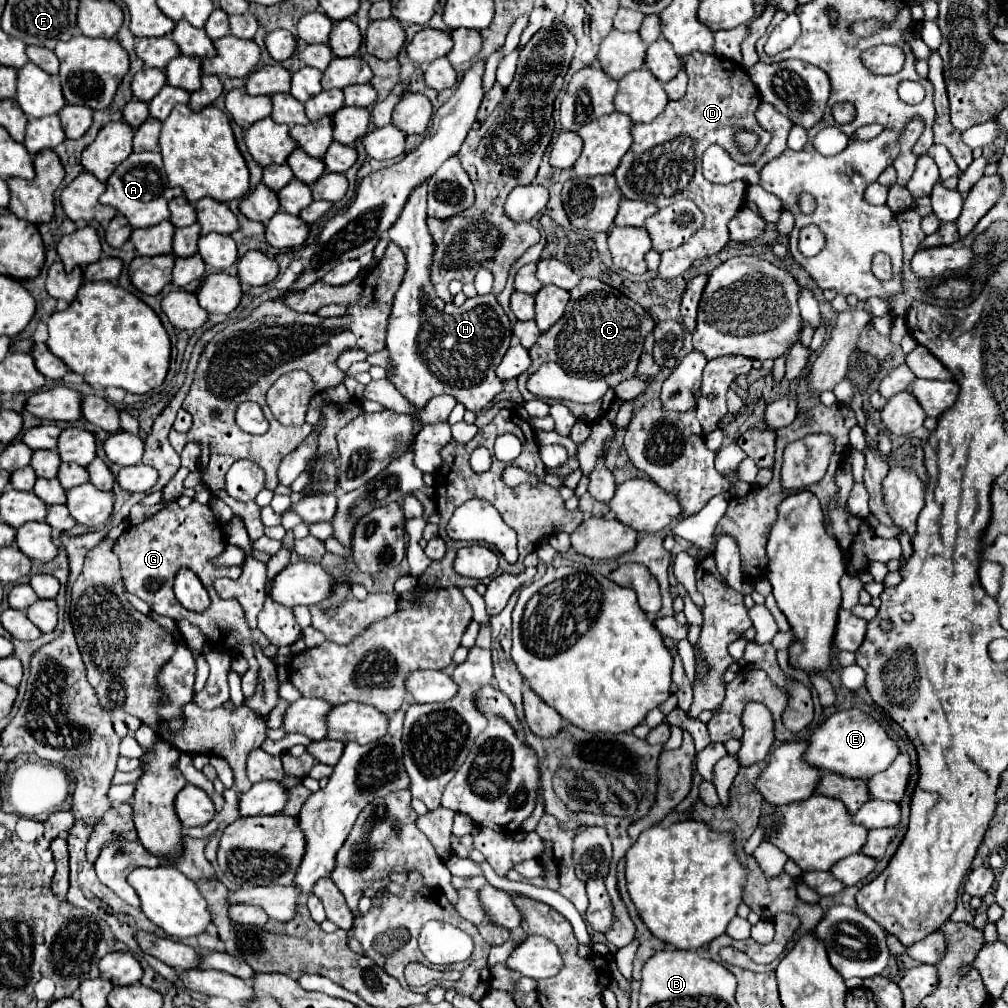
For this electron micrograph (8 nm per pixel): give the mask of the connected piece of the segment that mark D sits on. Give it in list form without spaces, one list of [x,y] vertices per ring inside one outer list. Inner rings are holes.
[[[694,51],[692,55],[686,57],[684,71],[688,73],[686,95],[678,101],[670,101],[654,121],[632,127],[634,145],[614,171],[618,187],[626,199],[648,201],[656,203],[658,207],[666,207],[676,199],[692,199],[706,217],[700,233],[696,233],[688,243],[662,253],[662,261],[658,267],[658,275],[662,279],[678,277],[696,259],[720,253],[730,241],[728,223],[746,205],[746,187],[748,187],[746,181],[714,185],[704,179],[702,175],[704,151],[710,145],[720,145],[730,153],[730,157],[736,163],[744,165],[748,157],[752,157],[754,159],[752,163],[756,163],[758,157],[764,153],[764,147],[772,139],[772,135],[768,135],[768,131],[764,131],[754,117],[754,111],[760,105],[760,95],[752,85],[752,81],[748,79],[748,73],[744,71],[742,65]],[[740,127],[748,127],[760,137],[760,143],[756,151],[752,151],[752,155],[740,155],[740,151],[736,151],[736,145],[732,143],[732,135]]]

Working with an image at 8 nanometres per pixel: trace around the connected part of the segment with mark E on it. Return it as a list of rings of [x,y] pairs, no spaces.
[[[860,709],[838,711],[830,715],[810,737],[810,747],[806,751],[806,761],[812,761],[818,769],[828,769],[846,777],[870,779],[872,775],[890,767],[890,763],[900,755],[900,747],[886,733],[886,729]]]

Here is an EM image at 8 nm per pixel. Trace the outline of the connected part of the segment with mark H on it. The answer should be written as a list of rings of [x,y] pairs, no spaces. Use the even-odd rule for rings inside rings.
[[[426,187],[412,191],[412,199],[408,199],[400,219],[394,223],[392,231],[388,231],[388,239],[396,243],[408,259],[408,271],[396,293],[392,315],[388,319],[386,349],[392,359],[390,381],[414,405],[424,405],[428,399],[444,393],[452,395],[468,411],[480,413],[498,393],[504,391],[504,383],[494,371],[510,347],[512,331],[508,315],[492,293],[466,299],[462,307],[444,303],[436,295],[430,279],[434,239],[426,225]]]

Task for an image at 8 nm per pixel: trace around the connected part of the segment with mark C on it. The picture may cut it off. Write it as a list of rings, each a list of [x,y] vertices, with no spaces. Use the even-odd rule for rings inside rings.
[[[582,279],[580,285],[576,285],[570,291],[570,295],[572,297],[562,319],[554,327],[550,327],[546,333],[542,333],[540,339],[530,349],[532,365],[530,365],[530,371],[524,371],[518,377],[518,391],[522,393],[524,401],[536,399],[536,395],[528,391],[526,381],[532,375],[532,371],[536,371],[546,361],[560,363],[564,365],[568,373],[580,373],[580,377],[586,377],[586,379],[604,379],[610,385],[610,389],[602,399],[598,399],[598,403],[592,403],[592,405],[566,403],[566,407],[572,411],[576,419],[594,421],[608,413],[616,397],[614,387],[620,381],[630,379],[634,375],[638,357],[642,353],[644,337],[648,331],[654,329],[654,321],[644,307],[634,303],[630,297],[626,297],[618,289],[602,283],[600,279]]]

